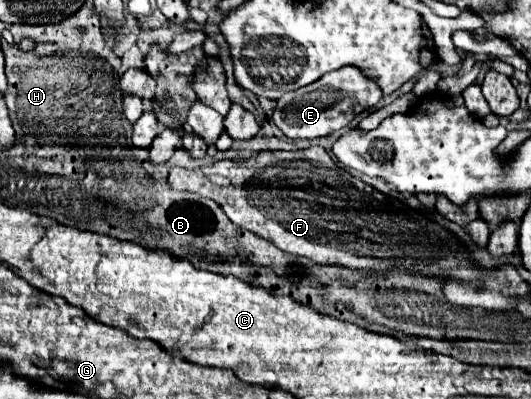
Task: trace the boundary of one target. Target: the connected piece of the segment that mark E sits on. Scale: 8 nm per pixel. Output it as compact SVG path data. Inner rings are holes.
M348 65L330 71L322 79L280 97L276 101L278 105L274 109L272 119L280 127L280 131L290 139L316 139L346 127L354 115L374 107L380 99L382 99L380 85L374 79L366 77L362 69Z

